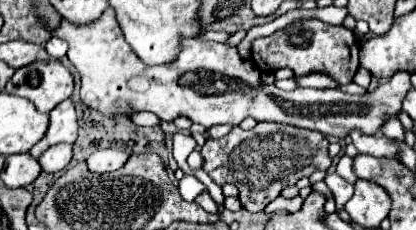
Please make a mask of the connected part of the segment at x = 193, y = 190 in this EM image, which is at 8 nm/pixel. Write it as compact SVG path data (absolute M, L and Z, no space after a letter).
M185 176L181 182L179 182L179 190L181 190L181 196L183 200L187 202L193 202L199 194L203 194L207 188L193 176Z

